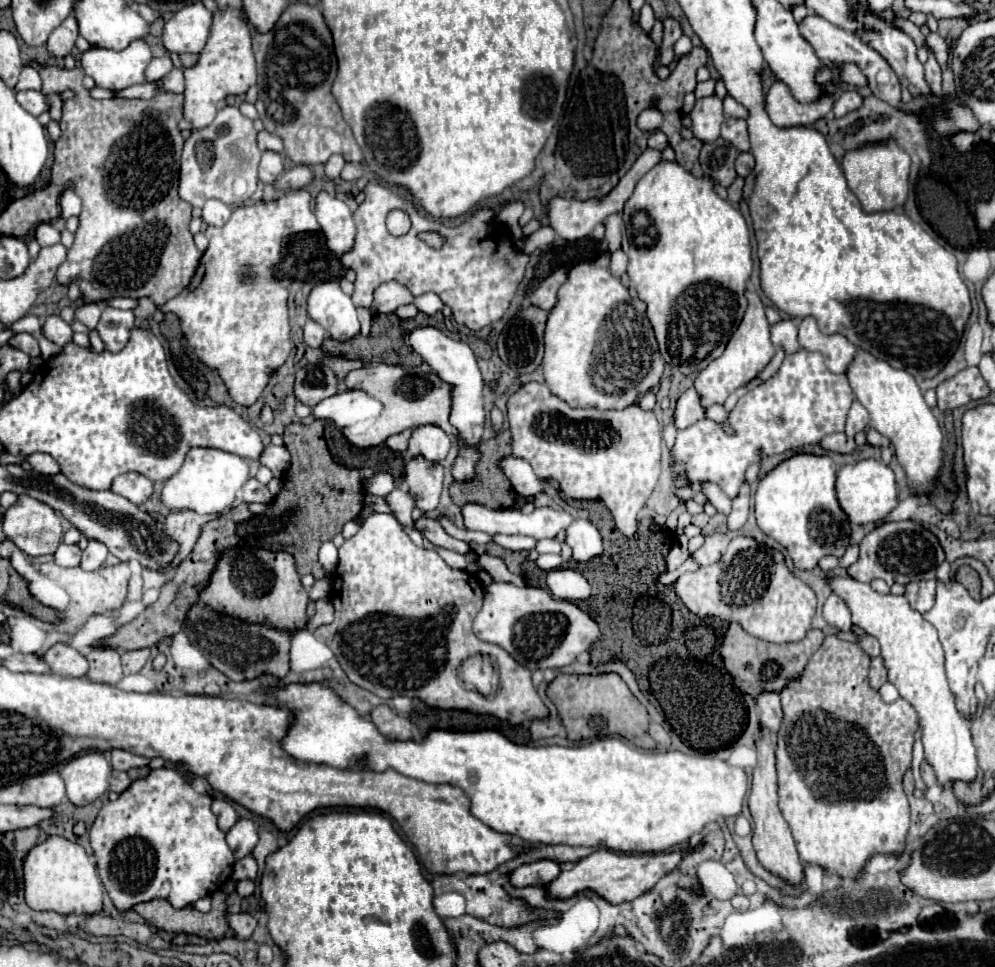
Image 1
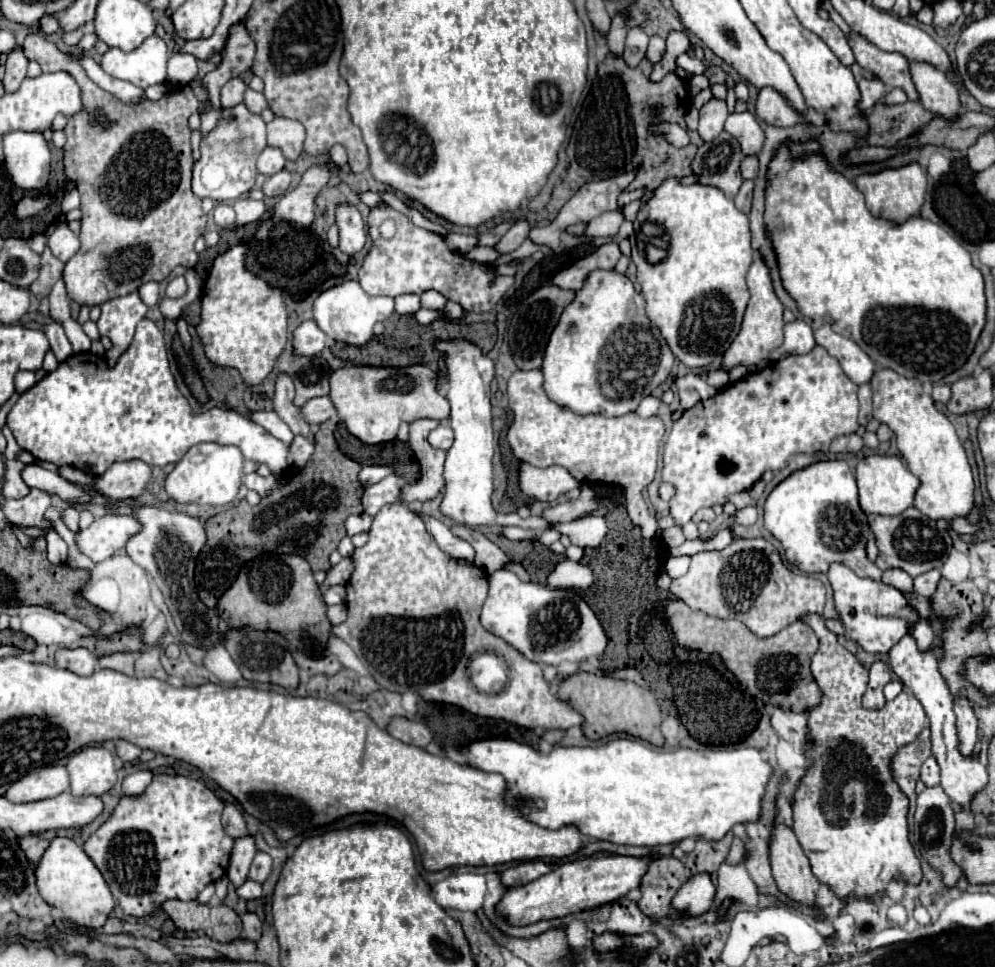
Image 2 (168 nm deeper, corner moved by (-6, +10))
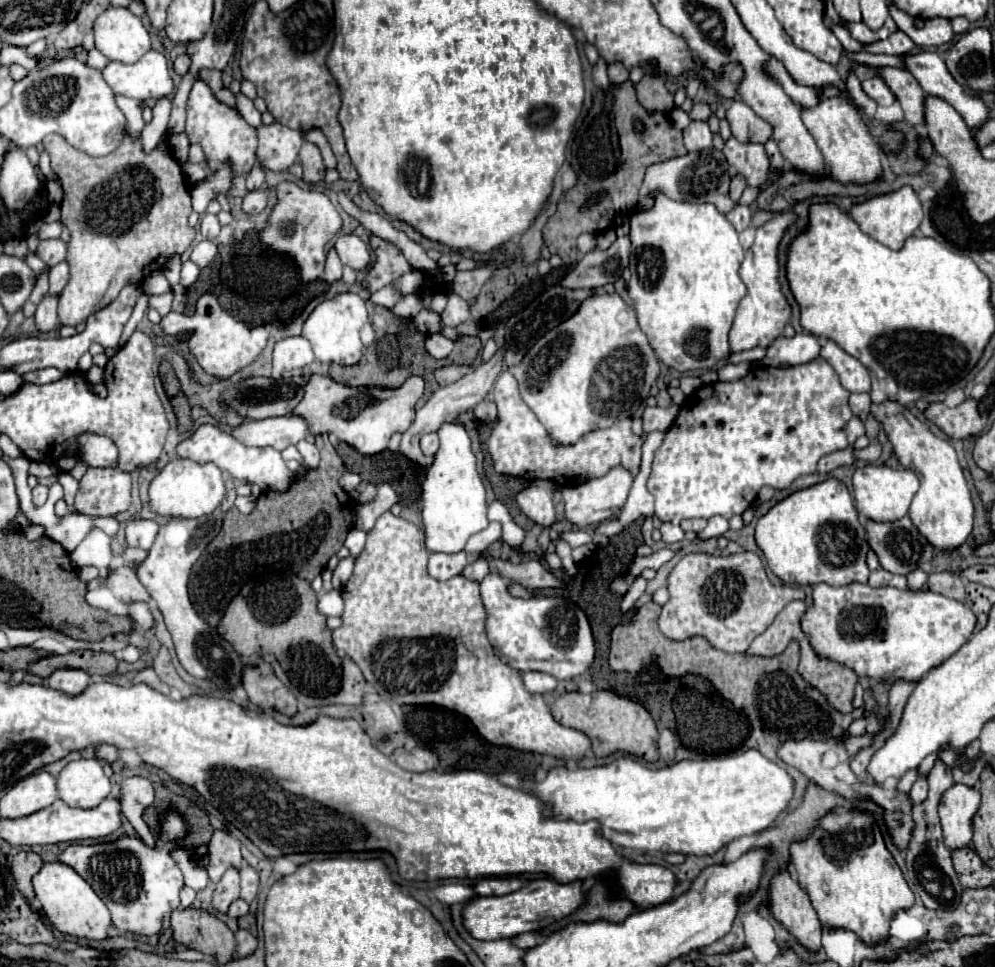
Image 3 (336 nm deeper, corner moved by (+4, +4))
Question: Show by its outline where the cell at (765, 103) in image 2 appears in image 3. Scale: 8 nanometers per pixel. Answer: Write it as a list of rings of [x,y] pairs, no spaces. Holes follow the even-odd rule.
[[[734,100],[726,108],[726,120],[730,124],[732,136],[740,142],[764,144],[772,136],[772,126],[758,118],[750,106],[742,100]]]

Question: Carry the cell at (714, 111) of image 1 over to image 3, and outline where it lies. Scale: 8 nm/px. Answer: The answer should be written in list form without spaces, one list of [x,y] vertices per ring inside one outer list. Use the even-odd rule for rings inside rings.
[[[690,122],[684,130],[684,146],[688,152],[698,152],[712,146],[712,132],[706,122]]]

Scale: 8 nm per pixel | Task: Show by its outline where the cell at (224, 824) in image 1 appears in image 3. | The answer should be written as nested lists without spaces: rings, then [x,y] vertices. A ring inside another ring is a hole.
[[[216,830],[212,834],[212,840],[208,844],[210,848],[210,866],[208,866],[208,876],[216,884],[222,874],[228,868],[240,868],[242,866],[242,854],[240,854],[240,842],[222,830]]]

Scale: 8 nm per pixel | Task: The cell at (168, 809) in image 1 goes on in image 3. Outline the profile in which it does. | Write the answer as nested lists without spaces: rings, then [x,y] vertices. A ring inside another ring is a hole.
[[[168,810],[162,818],[162,836],[156,840],[156,848],[146,846],[138,838],[122,836],[112,844],[72,844],[58,856],[58,862],[74,868],[92,886],[112,912],[112,924],[118,930],[136,936],[154,936],[162,930],[162,918],[178,908],[178,890],[184,886],[184,880],[170,852],[186,834],[188,826],[184,818]]]

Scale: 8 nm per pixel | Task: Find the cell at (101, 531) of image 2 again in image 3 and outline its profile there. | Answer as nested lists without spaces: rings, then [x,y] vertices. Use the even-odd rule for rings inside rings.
[[[132,520],[126,528],[126,542],[132,548],[148,550],[156,540],[158,530],[160,524],[156,520]]]

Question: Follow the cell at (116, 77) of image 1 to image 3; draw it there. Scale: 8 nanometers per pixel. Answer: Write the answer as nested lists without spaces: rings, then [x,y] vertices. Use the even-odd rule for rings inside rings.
[[[150,50],[134,64],[110,62],[104,70],[108,86],[122,96],[136,100],[158,100],[174,92],[172,70],[164,54]]]

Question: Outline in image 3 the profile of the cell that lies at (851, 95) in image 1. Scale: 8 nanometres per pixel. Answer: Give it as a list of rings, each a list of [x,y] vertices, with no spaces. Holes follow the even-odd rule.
[[[874,76],[874,78],[864,80],[864,82],[862,82],[862,88],[864,88],[864,92],[866,92],[872,100],[876,100],[880,106],[892,106],[894,100],[896,100],[896,96],[894,96],[892,90],[886,86],[886,82],[884,82],[882,76]]]

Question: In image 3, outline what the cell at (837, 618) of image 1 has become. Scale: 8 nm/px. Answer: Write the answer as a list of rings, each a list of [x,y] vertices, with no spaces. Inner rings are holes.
[[[816,584],[812,592],[812,606],[806,608],[800,626],[808,632],[810,644],[820,658],[844,664],[852,668],[858,676],[876,680],[876,682],[918,682],[932,668],[940,666],[952,654],[956,654],[970,638],[976,616],[974,612],[952,598],[946,598],[928,590],[898,590],[898,588],[872,588],[868,584],[848,584],[840,588],[832,588],[828,584]]]

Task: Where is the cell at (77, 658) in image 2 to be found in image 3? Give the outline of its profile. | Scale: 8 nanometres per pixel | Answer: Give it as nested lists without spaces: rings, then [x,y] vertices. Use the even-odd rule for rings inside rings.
[[[74,668],[56,670],[48,678],[48,686],[56,688],[58,692],[64,692],[66,696],[78,696],[80,692],[84,692],[84,688],[88,688],[90,682],[92,678],[84,670],[74,670]]]

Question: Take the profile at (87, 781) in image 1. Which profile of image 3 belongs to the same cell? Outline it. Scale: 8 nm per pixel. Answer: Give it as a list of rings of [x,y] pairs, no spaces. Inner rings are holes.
[[[96,758],[70,762],[58,776],[58,796],[72,808],[96,808],[108,794],[110,780]]]

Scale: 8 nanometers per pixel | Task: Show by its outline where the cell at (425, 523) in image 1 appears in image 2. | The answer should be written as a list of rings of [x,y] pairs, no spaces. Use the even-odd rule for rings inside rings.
[[[458,524],[450,526],[450,532],[452,532],[454,536],[458,536],[458,538],[466,540],[466,542],[476,550],[474,562],[476,562],[476,566],[478,566],[480,570],[484,570],[486,574],[492,574],[494,570],[502,568],[502,566],[508,562],[506,554],[504,554],[494,542],[490,542],[484,534],[476,532],[476,530],[468,528],[468,526],[458,526]]]

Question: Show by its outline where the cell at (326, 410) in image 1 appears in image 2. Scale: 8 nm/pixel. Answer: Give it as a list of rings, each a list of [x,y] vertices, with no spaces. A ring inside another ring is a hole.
[[[330,396],[312,398],[300,410],[302,410],[302,416],[308,424],[322,424],[326,420],[336,418],[336,410],[334,410],[334,404],[330,402]]]

